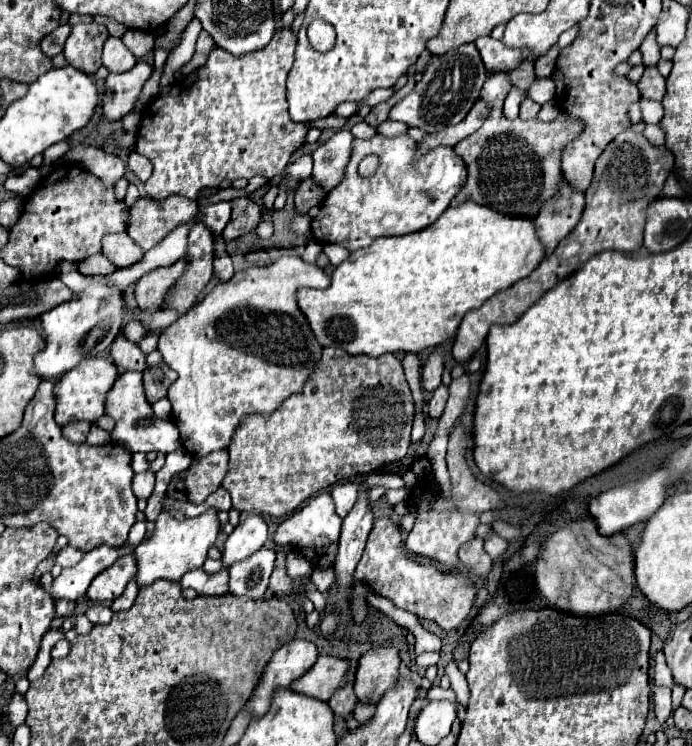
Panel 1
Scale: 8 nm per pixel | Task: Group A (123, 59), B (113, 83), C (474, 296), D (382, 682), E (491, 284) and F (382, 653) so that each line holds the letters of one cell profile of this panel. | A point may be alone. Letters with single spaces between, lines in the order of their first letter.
A
B
C E
D F

